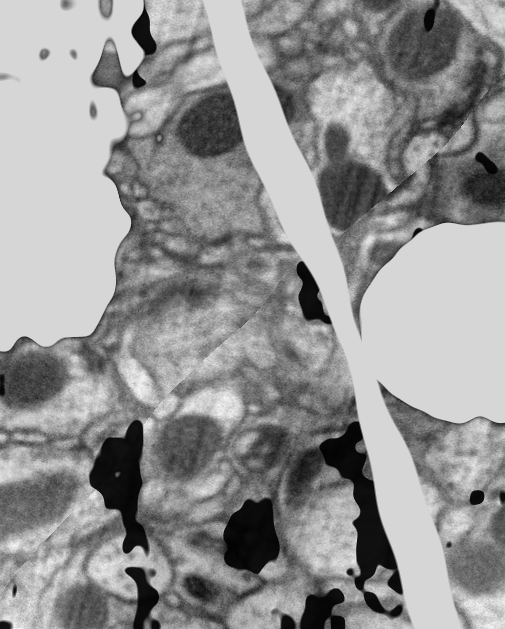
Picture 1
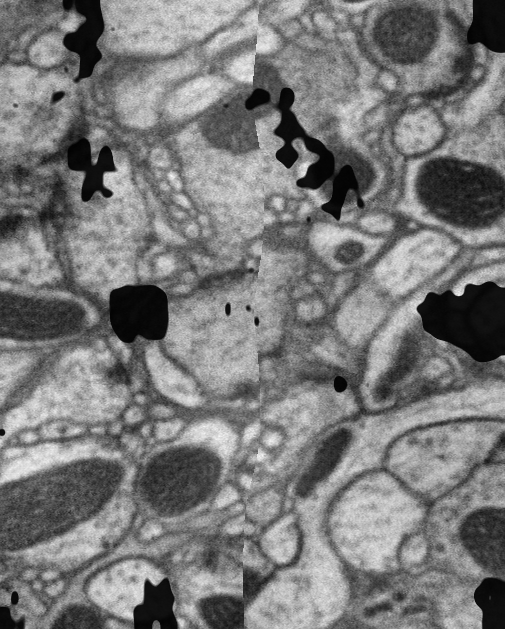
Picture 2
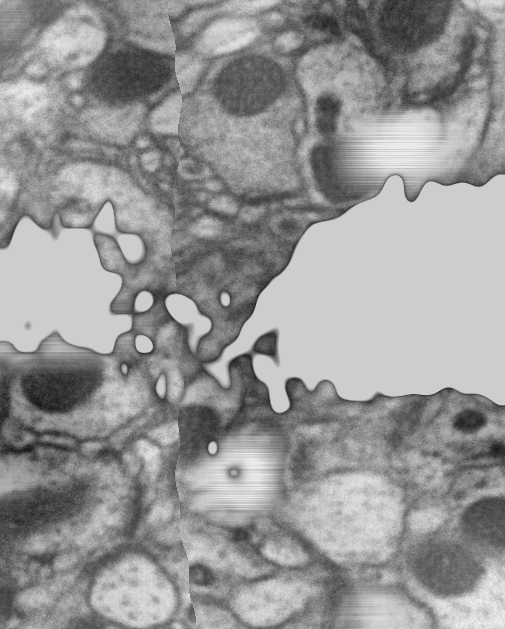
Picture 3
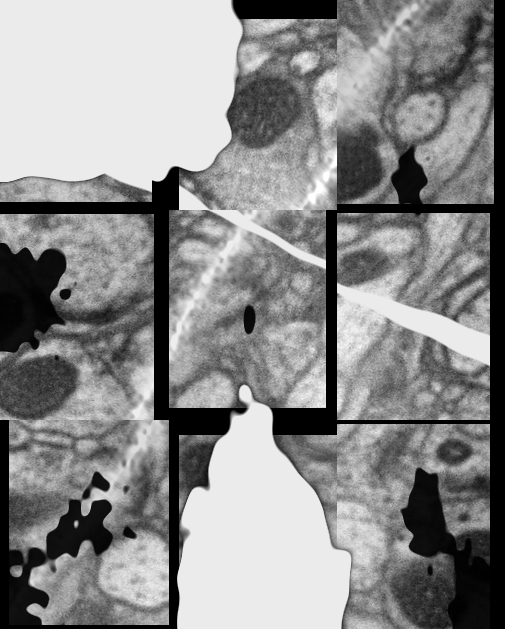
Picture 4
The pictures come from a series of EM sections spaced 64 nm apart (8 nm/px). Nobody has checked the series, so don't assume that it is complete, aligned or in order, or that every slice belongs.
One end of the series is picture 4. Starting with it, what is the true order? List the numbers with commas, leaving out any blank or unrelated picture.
4, 3, 1, 2

